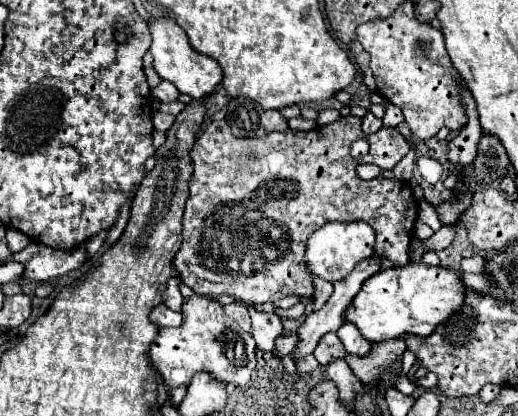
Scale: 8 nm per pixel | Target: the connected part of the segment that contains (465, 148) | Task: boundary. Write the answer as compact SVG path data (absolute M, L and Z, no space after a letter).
M461 88L461 96L463 96L463 104L465 104L469 120L467 120L465 128L459 132L459 136L449 142L449 154L447 154L447 158L459 168L473 162L473 158L477 154L477 142L481 140L481 132L483 132L479 126L479 116L475 110L473 96L469 94L467 88Z

